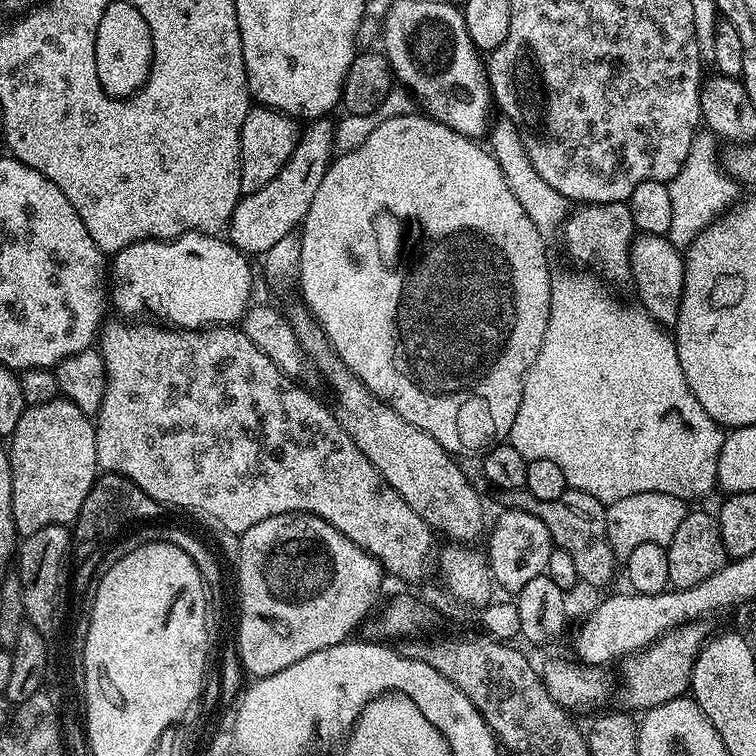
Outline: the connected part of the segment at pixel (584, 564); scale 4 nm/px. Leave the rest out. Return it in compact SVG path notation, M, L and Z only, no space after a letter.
M525 487L503 490L499 496L505 509L517 508L526 514L534 514L534 518L542 518L546 530L550 530L553 545L570 554L585 585L604 584L611 578L614 555L607 536L606 505L598 498L585 492L569 490L554 502L542 502L534 498L534 494L530 494Z

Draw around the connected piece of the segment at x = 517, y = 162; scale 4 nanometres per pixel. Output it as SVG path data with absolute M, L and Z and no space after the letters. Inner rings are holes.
M507 118L497 119L490 132L491 140L490 151L506 178L506 186L510 186L510 194L514 194L522 210L526 210L530 222L534 222L534 226L538 226L538 230L545 234L551 234L558 226L560 228L570 216L570 201L562 194L558 194L558 190L554 190L554 186L550 186L542 178L542 174L538 174L538 170L534 170L524 149L524 143L516 133L514 121Z

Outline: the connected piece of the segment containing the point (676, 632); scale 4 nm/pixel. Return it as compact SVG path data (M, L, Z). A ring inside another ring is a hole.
M696 622L681 624L672 631L665 632L648 647L626 655L619 661L620 692L624 695L625 709L647 710L662 706L672 699L683 697L691 689L694 662L699 658L702 647L700 626Z

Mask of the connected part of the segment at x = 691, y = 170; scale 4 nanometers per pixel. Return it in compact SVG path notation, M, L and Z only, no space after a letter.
M698 130L691 140L690 151L682 170L667 183L672 210L667 238L676 247L687 247L690 241L737 199L737 181L722 171L716 144L718 140L712 132Z

